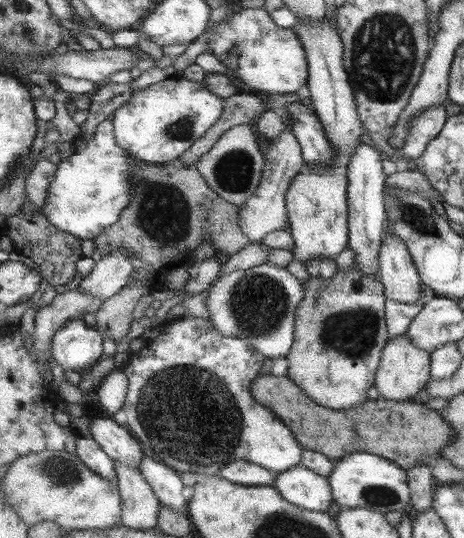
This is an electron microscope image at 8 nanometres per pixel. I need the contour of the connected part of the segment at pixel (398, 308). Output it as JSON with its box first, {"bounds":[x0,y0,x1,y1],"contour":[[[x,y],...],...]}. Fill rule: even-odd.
{"bounds":[386,281,437,340],"contour":[[[424,281],[421,283],[423,283],[423,298],[415,304],[405,304],[405,302],[386,299],[386,320],[388,321],[390,340],[405,335],[413,320],[425,308],[425,304],[437,296],[431,286],[427,286]]]}

